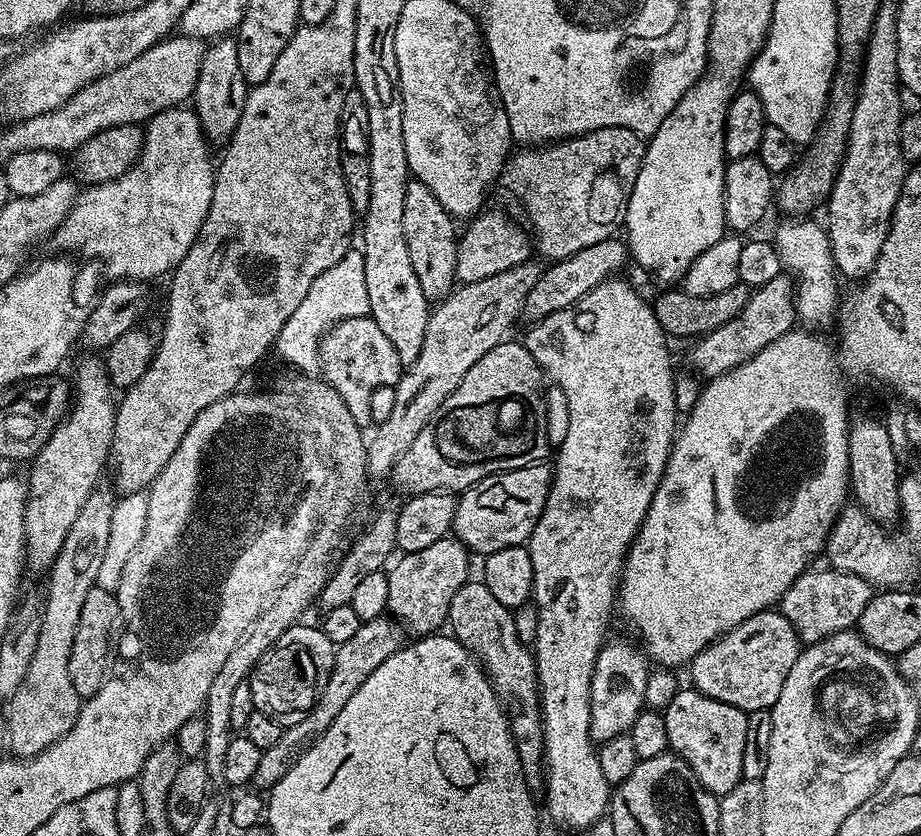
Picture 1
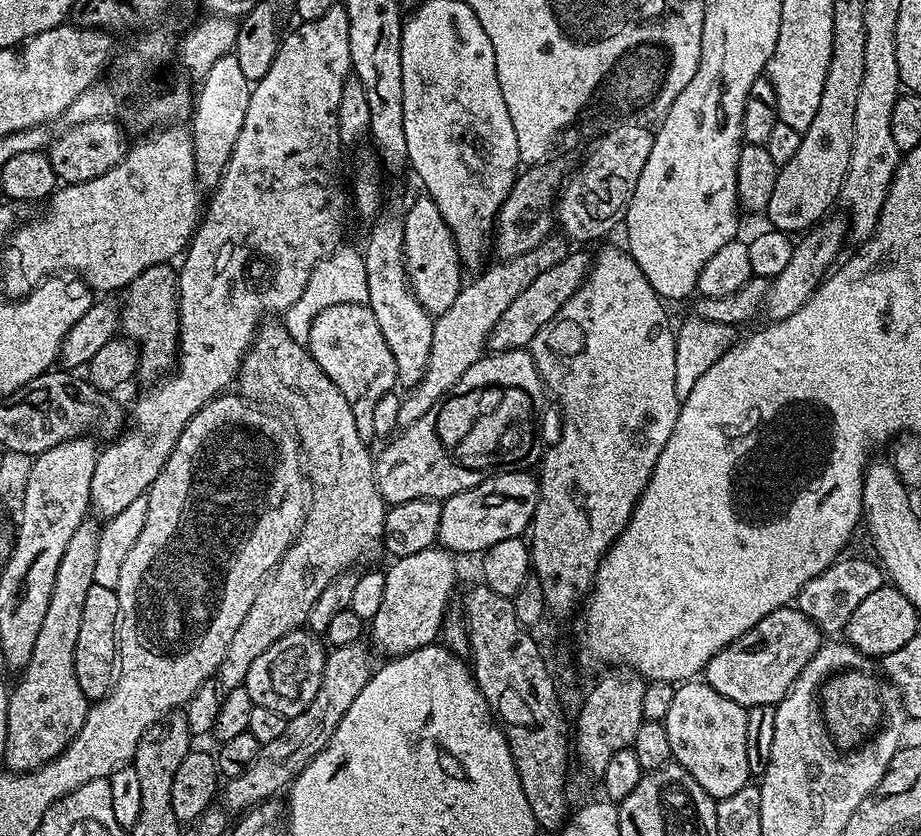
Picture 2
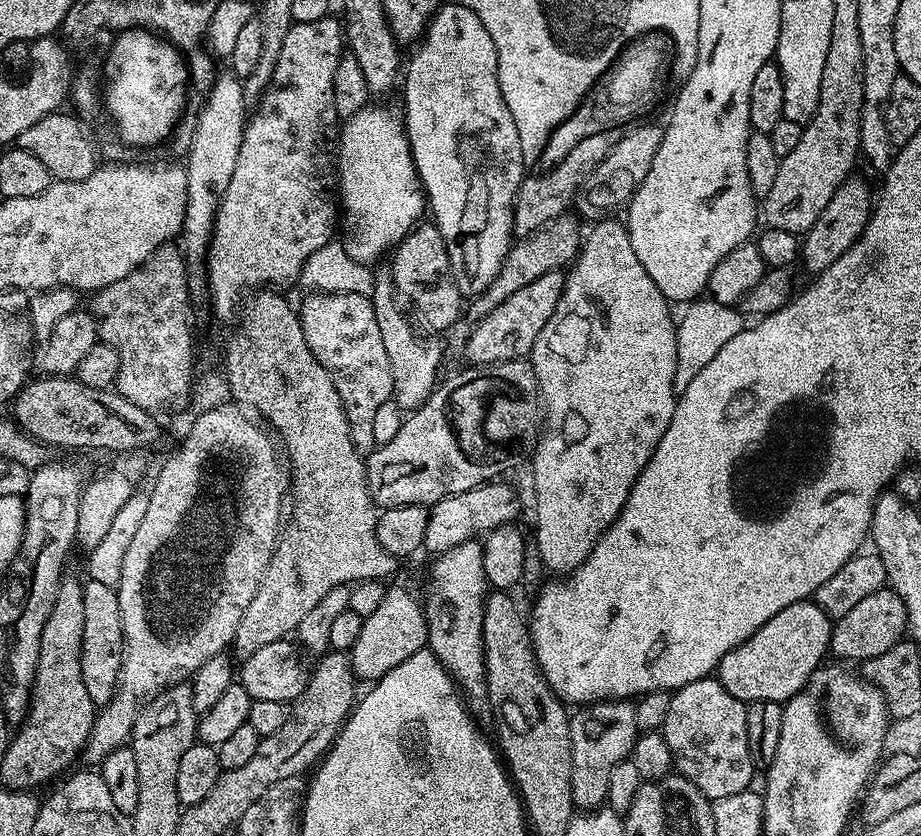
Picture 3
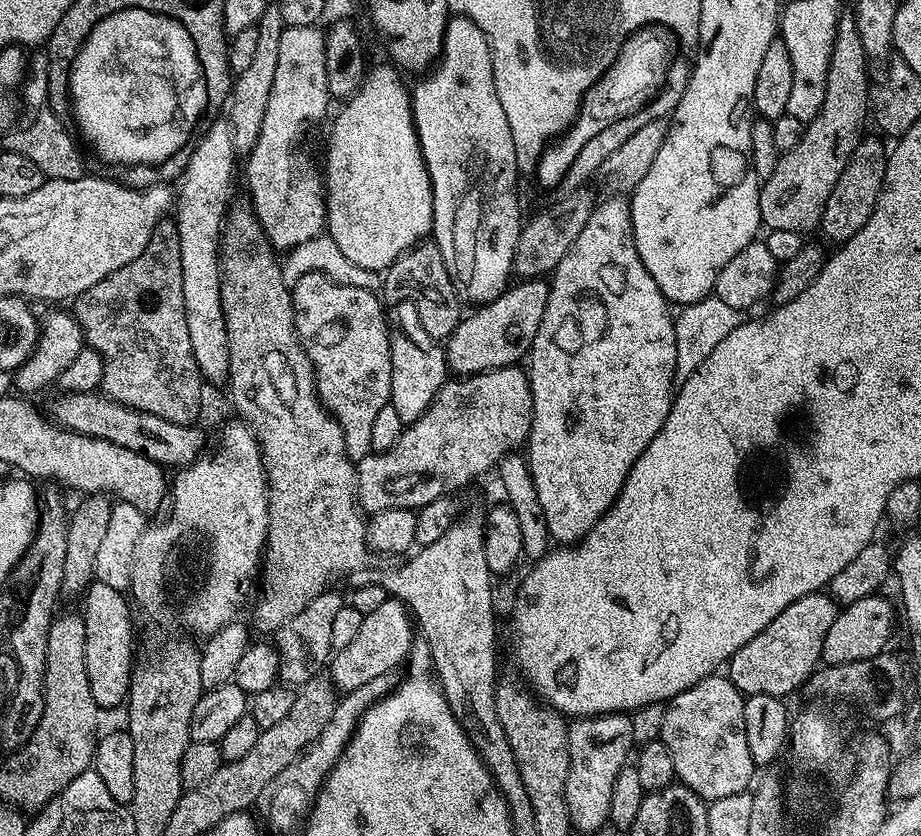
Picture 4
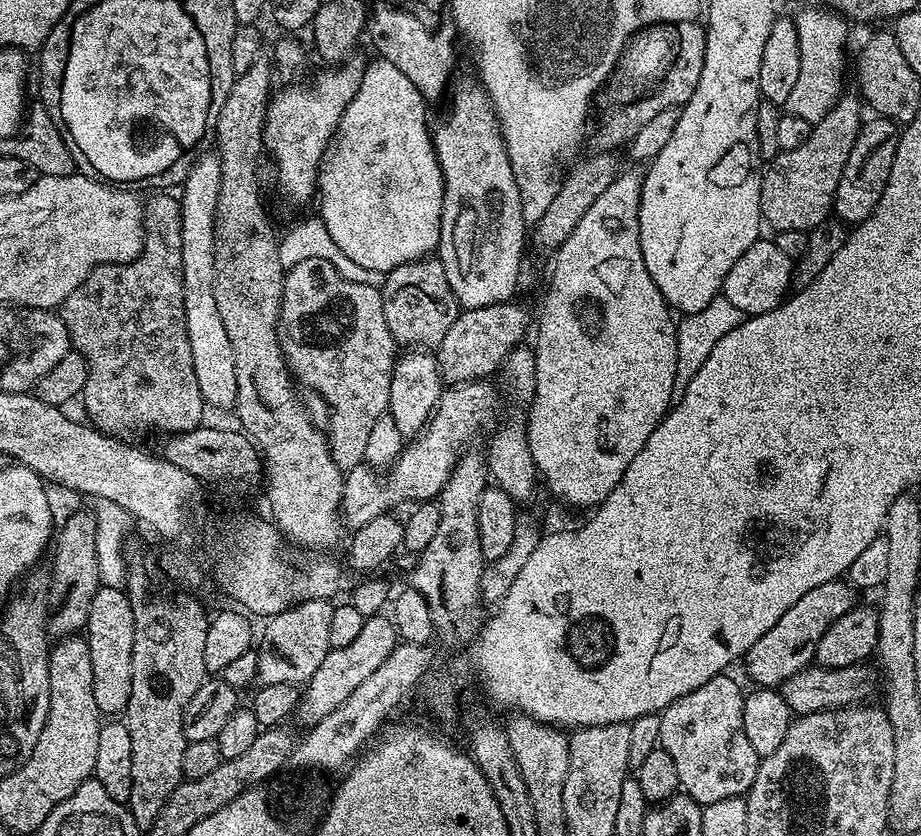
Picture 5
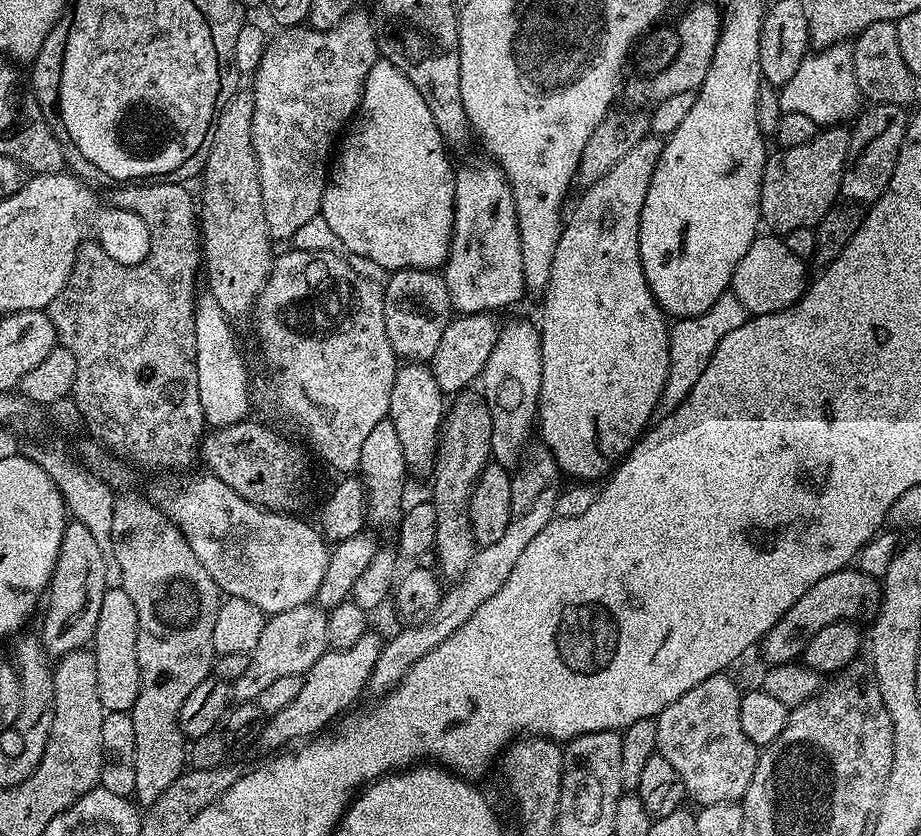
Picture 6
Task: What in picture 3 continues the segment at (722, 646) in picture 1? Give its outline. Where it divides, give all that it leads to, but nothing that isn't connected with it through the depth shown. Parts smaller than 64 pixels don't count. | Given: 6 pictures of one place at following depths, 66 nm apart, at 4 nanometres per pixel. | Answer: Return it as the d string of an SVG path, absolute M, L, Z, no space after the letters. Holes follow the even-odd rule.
M811 599L799 600L794 606L786 606L786 610L778 610L766 626L722 658L718 669L720 684L726 686L734 698L745 702L786 702L801 692L814 670L825 663L830 652L833 623L833 617L826 615Z

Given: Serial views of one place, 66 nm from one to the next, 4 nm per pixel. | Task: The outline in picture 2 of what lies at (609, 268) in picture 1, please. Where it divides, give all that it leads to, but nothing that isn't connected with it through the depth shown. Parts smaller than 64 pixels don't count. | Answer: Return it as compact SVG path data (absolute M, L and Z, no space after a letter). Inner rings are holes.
M572 250L566 258L562 258L562 262L558 262L558 266L550 266L550 270L534 278L534 282L530 282L530 286L526 286L526 290L522 290L514 302L510 302L502 318L494 322L494 330L490 330L488 335L487 351L493 353L509 352L515 348L527 349L534 334L538 334L538 330L542 330L542 326L546 326L546 322L550 322L550 318L554 318L554 314L558 314L558 310L562 310L562 306L566 306L568 299L578 291L580 283L588 277L589 267L590 256Z

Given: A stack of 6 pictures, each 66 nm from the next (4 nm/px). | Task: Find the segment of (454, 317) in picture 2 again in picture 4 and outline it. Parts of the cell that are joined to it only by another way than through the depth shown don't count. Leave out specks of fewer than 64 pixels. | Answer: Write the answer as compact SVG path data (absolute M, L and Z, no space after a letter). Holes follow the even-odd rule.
M583 186L577 188L575 192L565 192L559 198L557 204L552 204L549 208L541 210L537 216L532 216L523 221L518 246L514 246L514 262L512 271L520 278L544 278L566 258L570 246L578 239L578 234L582 234L586 222L590 222L590 214L594 207L591 187Z

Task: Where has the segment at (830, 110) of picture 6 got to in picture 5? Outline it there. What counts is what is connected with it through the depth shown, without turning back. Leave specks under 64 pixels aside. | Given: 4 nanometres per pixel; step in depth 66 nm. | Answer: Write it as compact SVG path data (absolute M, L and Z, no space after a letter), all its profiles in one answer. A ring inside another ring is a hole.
M804 8L794 16L802 67L798 69L798 83L790 94L786 108L791 115L806 118L806 122L812 125L826 118L845 91L844 43L848 40L849 25L839 12L825 8Z

